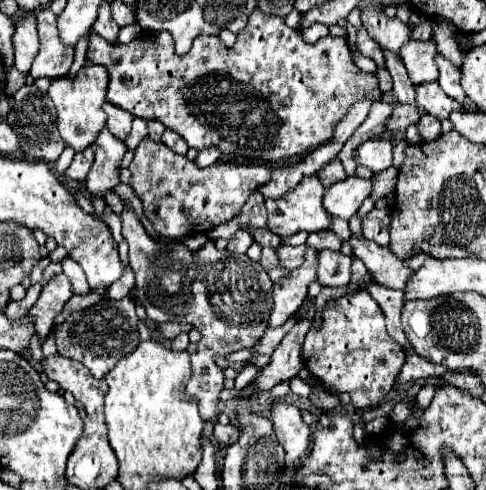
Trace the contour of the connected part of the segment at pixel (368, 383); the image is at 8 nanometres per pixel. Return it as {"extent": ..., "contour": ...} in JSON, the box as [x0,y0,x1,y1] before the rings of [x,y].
{"extent":[302,289,406,409],"contour":[[[360,289],[326,303],[322,327],[310,329],[302,343],[302,359],[314,379],[336,393],[348,393],[356,409],[368,409],[378,405],[392,391],[406,355],[386,333],[378,303]]]}

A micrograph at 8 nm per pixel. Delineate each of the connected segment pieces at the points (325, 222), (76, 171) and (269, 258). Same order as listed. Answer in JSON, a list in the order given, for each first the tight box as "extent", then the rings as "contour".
[{"extent":[264,177,332,237],"contour":[[[304,177],[292,191],[278,199],[264,199],[266,215],[268,215],[268,229],[278,237],[290,237],[298,231],[324,231],[328,229],[332,217],[322,209],[322,193],[324,185],[318,181],[318,177]]]},{"extent":[64,147,94,181],"contour":[[[86,147],[84,151],[76,153],[72,165],[66,169],[64,175],[70,177],[70,179],[76,179],[76,181],[84,181],[86,175],[88,175],[88,171],[90,171],[90,165],[94,161],[94,153],[92,151],[94,151],[92,147]]]},{"extent":[260,249,278,271],"contour":[[[262,249],[262,259],[260,259],[260,265],[270,271],[272,267],[278,267],[278,257],[276,257],[276,251],[274,249]]]}]

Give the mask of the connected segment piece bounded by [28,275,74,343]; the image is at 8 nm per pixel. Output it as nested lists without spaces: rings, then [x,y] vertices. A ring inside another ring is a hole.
[[[56,275],[42,289],[36,305],[28,311],[28,319],[34,323],[34,333],[44,343],[54,327],[54,319],[60,315],[64,303],[72,297],[72,285],[66,275]]]

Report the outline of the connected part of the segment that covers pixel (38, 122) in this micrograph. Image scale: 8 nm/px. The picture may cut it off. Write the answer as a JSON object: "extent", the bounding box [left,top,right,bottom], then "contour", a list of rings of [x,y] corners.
{"extent":[8,85,66,163],"contour":[[[24,85],[22,89],[18,89],[14,93],[14,105],[12,105],[10,113],[8,113],[8,123],[14,129],[14,133],[18,135],[20,149],[24,151],[24,155],[28,159],[40,159],[40,161],[52,163],[52,161],[56,161],[60,157],[60,153],[66,147],[64,139],[58,133],[54,103],[50,101],[48,93],[38,91],[36,85]]]}

